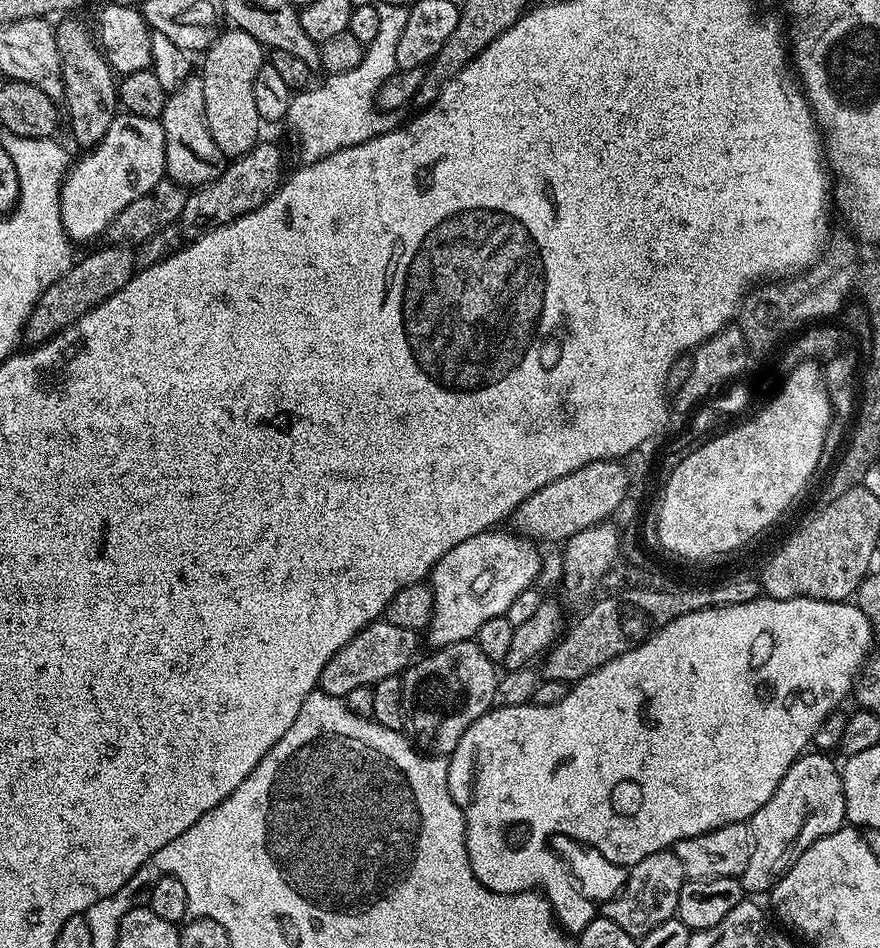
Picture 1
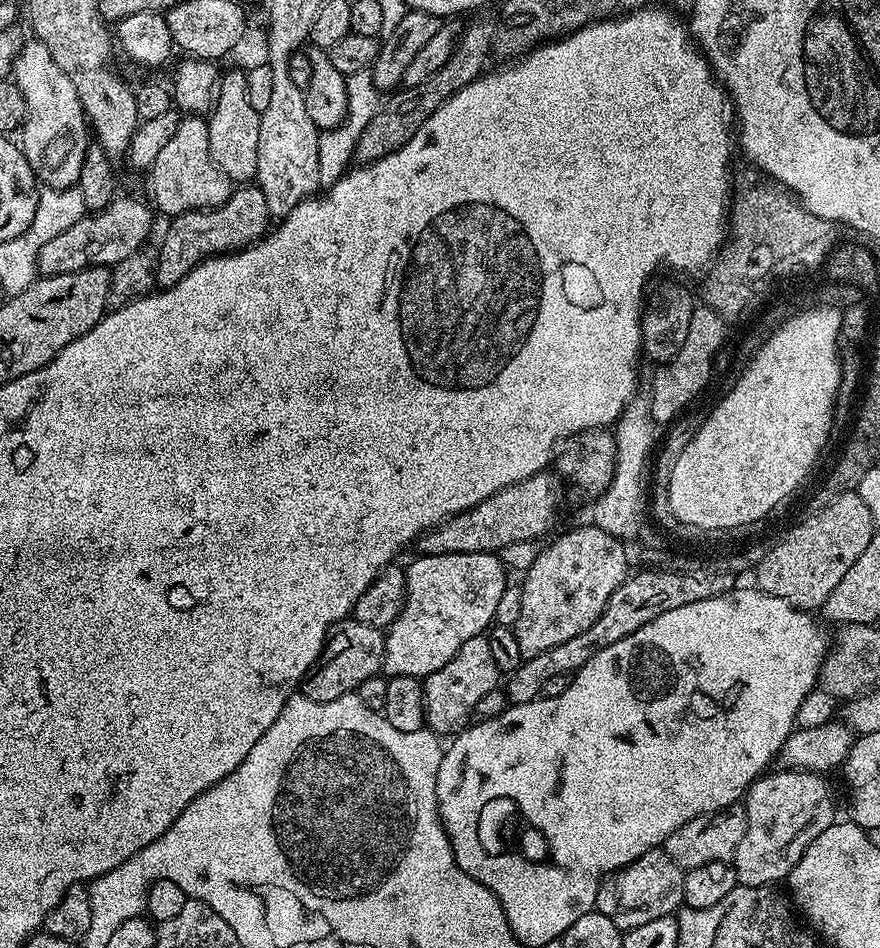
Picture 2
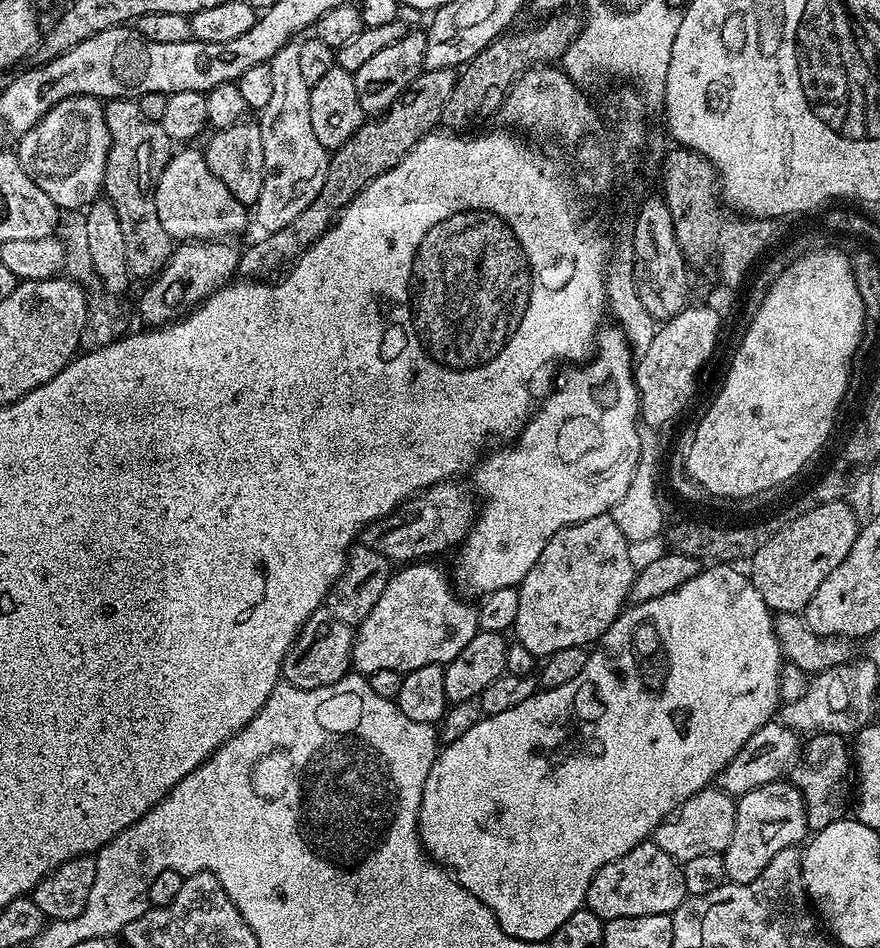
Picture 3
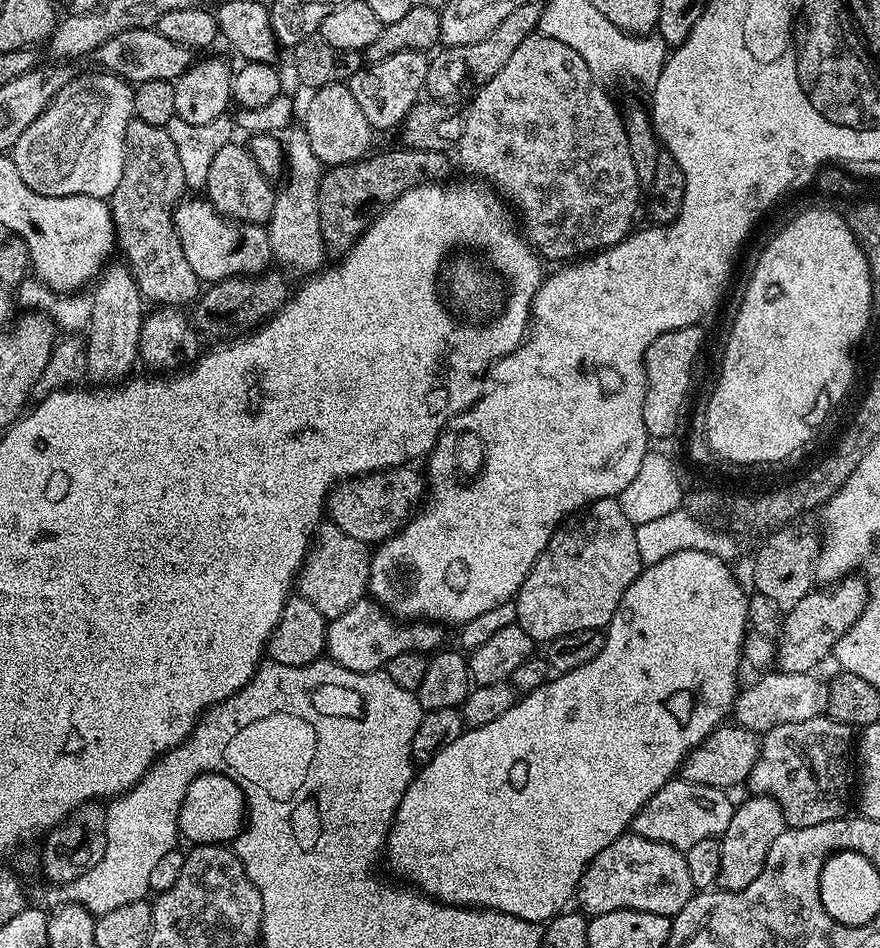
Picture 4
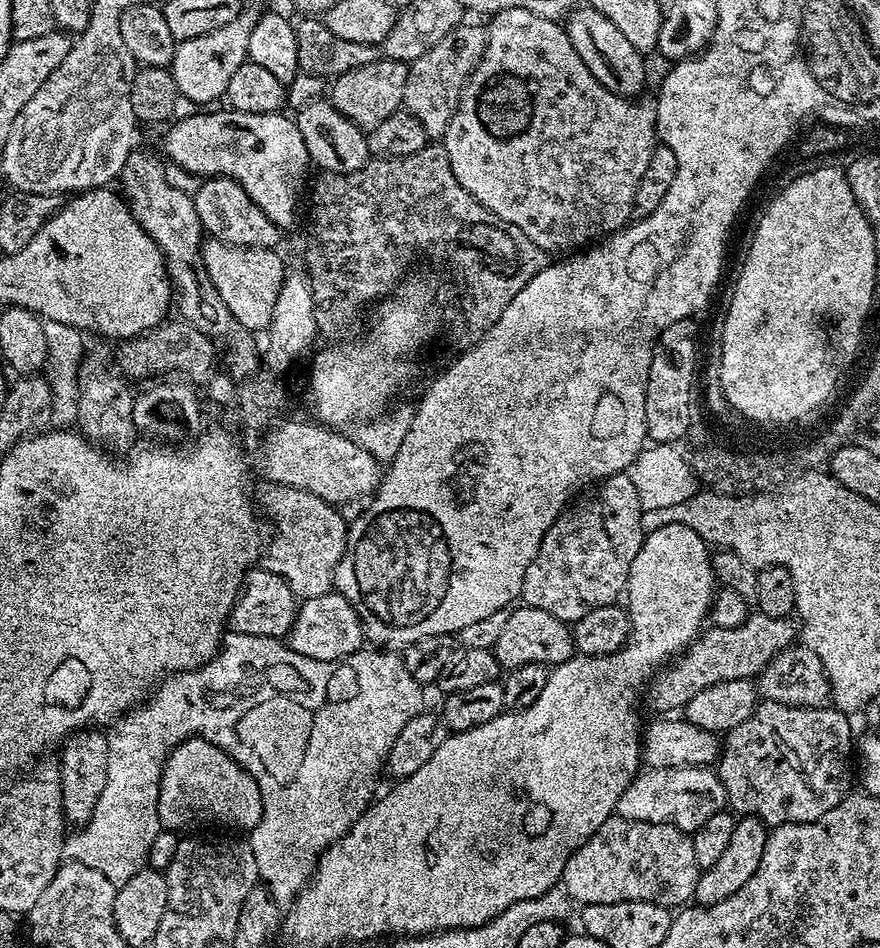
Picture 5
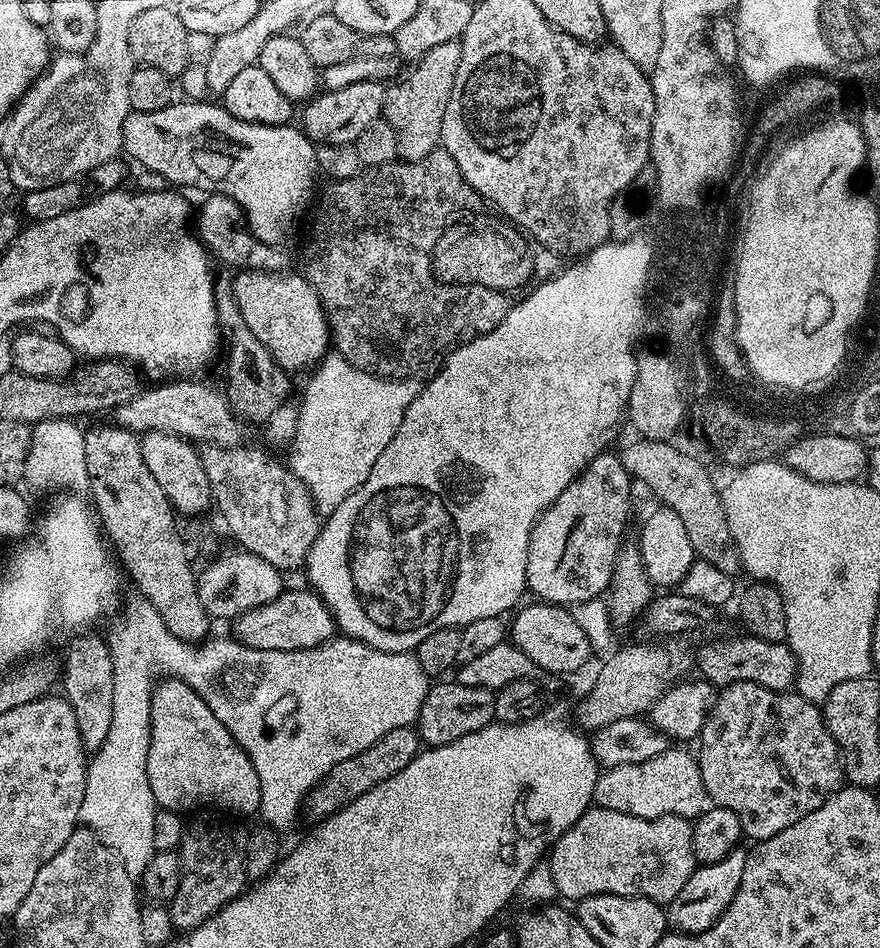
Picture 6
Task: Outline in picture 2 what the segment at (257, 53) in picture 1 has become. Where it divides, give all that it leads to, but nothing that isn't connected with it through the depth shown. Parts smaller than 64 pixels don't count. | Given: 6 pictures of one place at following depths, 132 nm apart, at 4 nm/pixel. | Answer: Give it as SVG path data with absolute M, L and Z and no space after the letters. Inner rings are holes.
M225 71L221 75L216 99L206 119L213 162L237 185L243 186L255 181L258 170L260 113L254 110L254 106L250 106L250 98L246 98L246 75L243 71Z

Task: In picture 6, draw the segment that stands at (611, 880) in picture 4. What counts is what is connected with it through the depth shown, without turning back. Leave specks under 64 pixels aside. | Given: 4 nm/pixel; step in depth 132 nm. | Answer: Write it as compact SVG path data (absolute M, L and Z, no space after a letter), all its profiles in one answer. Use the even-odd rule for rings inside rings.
M589 807L550 848L554 886L561 897L579 902L594 894L641 896L667 906L697 868L692 841L693 821L687 816L647 820L618 810Z

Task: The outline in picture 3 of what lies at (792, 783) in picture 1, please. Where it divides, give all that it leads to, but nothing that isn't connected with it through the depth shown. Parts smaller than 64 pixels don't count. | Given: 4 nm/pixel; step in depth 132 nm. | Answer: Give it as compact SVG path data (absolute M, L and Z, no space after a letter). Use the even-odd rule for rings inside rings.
M781 778L766 786L758 786L758 790L750 790L736 800L734 834L730 838L730 846L726 846L722 853L728 880L734 884L754 882L754 878L770 866L770 858L774 858L774 854L797 847L801 843L799 840L803 841L809 832L802 794L787 779Z

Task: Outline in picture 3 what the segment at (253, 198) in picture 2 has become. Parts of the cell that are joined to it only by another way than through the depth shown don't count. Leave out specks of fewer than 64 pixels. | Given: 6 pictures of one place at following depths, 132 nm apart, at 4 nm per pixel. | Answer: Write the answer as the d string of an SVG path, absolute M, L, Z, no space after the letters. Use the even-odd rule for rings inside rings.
M185 240L183 242L177 243L172 250L172 256L166 262L165 266L156 276L152 277L147 281L146 286L148 289L140 296L140 316L145 320L145 325L151 326L153 329L163 328L169 324L175 324L177 320L184 319L188 313L193 312L195 308L199 308L205 300L210 299L216 291L220 288L225 288L228 283L237 275L236 267L238 266L238 258L241 254L241 249L239 247L235 248L235 243L229 242L228 240Z

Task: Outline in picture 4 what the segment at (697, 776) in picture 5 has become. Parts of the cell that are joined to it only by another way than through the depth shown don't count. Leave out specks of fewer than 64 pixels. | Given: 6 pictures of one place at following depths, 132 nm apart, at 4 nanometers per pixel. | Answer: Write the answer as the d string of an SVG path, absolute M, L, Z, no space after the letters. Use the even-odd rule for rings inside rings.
M673 778L666 786L662 786L662 790L655 792L650 798L650 802L646 802L642 811L632 819L631 831L642 838L650 838L654 842L662 842L681 850L687 850L697 842L702 842L702 838L714 840L723 836L726 826L730 826L734 807L734 800L728 796L731 795L723 788L698 786L679 778Z

